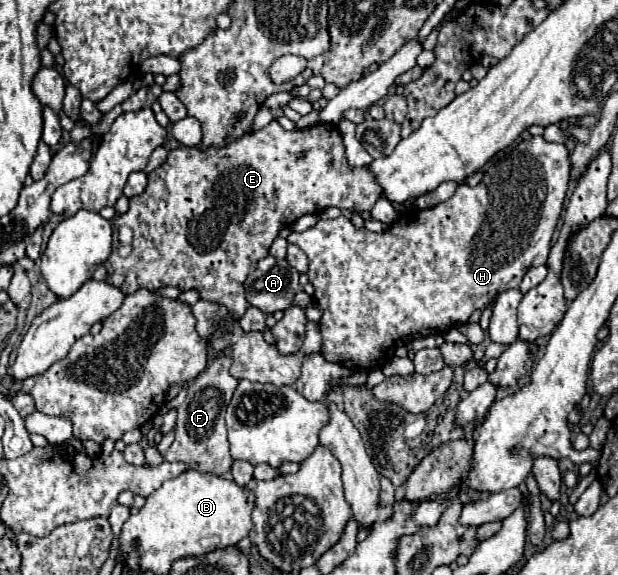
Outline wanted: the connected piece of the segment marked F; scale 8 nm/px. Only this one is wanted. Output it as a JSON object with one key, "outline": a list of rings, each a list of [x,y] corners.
{"outline":[[[231,353],[225,357],[217,357],[199,377],[187,387],[187,397],[183,405],[177,409],[177,427],[175,427],[175,441],[171,443],[165,459],[183,463],[187,471],[201,471],[211,475],[225,475],[231,469],[231,455],[227,443],[227,429],[225,429],[225,409],[231,401],[233,391],[237,389],[237,379],[229,375],[231,367]]]}

